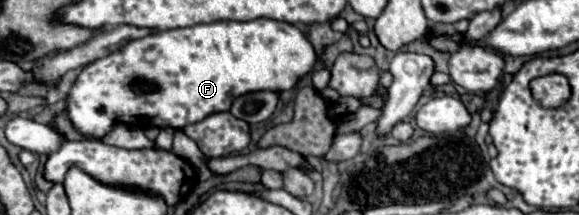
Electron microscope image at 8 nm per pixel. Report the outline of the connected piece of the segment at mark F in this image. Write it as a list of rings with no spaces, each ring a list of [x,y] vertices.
[[[258,18],[250,22],[228,20],[198,24],[190,28],[174,28],[128,42],[122,50],[88,64],[68,92],[66,106],[74,128],[94,140],[102,138],[114,126],[114,120],[140,128],[172,126],[176,130],[182,130],[188,122],[194,124],[208,114],[230,110],[230,104],[236,96],[258,90],[284,92],[294,88],[296,82],[304,78],[314,64],[314,46],[300,28],[288,22]]]

